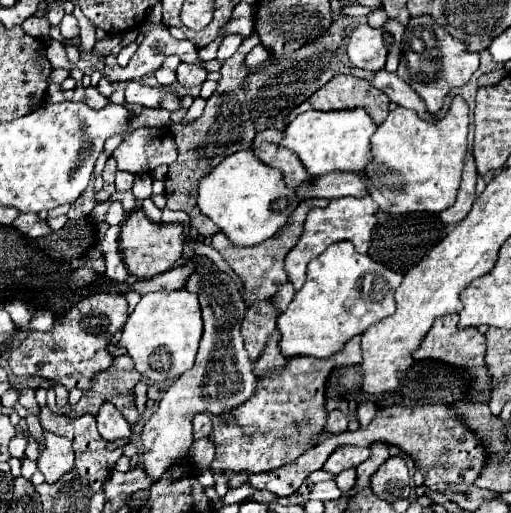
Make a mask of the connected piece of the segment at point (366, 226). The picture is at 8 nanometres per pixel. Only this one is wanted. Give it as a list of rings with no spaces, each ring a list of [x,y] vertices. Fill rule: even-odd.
[[[354,196],[334,198],[334,200],[330,200],[330,204],[326,208],[312,208],[308,218],[306,218],[304,232],[302,232],[298,244],[288,252],[286,262],[284,262],[286,274],[288,274],[294,290],[302,288],[302,284],[306,280],[308,262],[312,258],[316,258],[318,254],[322,254],[330,244],[348,240],[348,242],[354,244],[354,248],[360,254],[366,254],[368,246],[370,246],[372,230],[376,226],[376,220],[378,220],[378,204],[370,196],[364,196],[364,198],[354,198]]]

